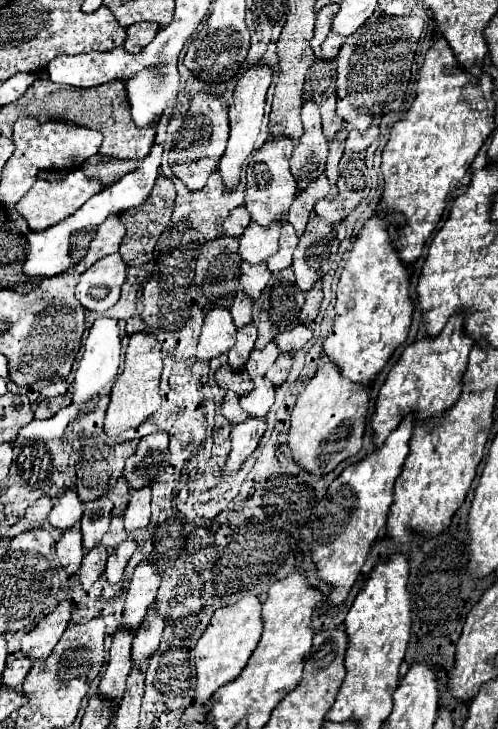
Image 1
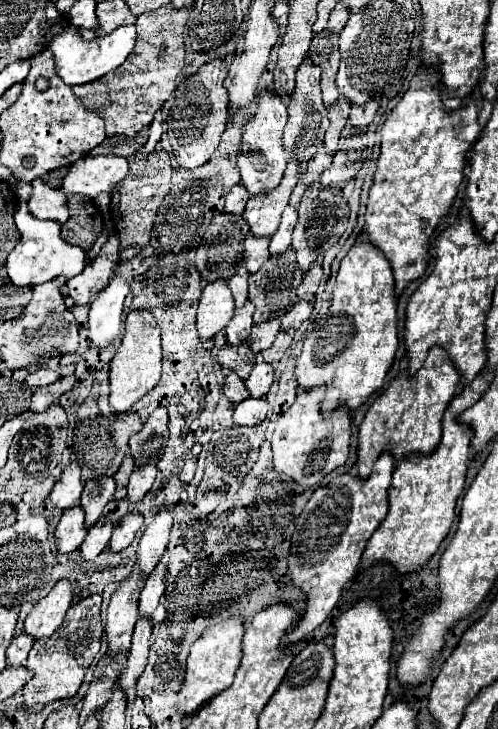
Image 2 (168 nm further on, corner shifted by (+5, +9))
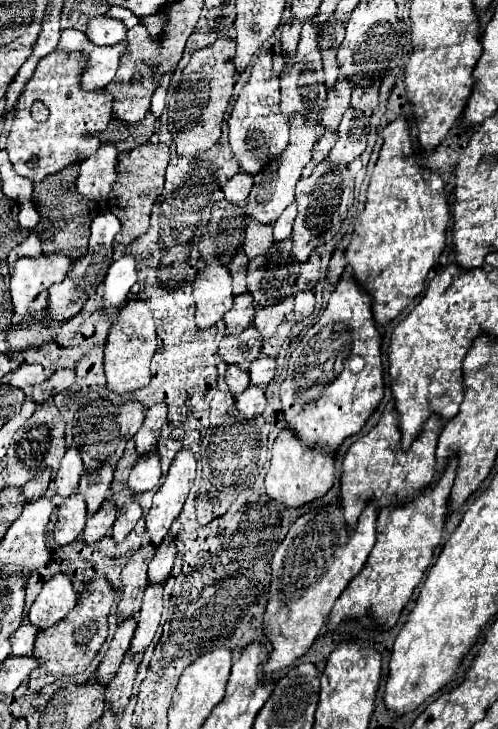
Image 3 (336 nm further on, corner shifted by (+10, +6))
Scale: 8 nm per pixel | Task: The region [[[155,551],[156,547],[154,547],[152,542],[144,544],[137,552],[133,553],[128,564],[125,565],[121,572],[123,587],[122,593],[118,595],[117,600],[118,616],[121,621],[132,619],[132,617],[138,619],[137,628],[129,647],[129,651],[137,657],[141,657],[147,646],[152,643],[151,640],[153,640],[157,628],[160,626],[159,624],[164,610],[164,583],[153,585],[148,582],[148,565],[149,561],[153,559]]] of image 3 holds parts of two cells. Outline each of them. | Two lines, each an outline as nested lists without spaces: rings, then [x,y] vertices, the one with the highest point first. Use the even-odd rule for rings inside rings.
[[[148,542],[133,553],[128,564],[121,572],[123,583],[122,593],[118,595],[117,610],[120,620],[138,617],[138,612],[142,606],[142,599],[148,582],[148,565],[153,559],[156,547],[152,542]]]
[[[164,583],[159,585],[147,585],[142,599],[142,606],[138,612],[138,623],[129,651],[141,657],[147,646],[149,646],[160,626],[162,612],[164,610],[163,601]]]

